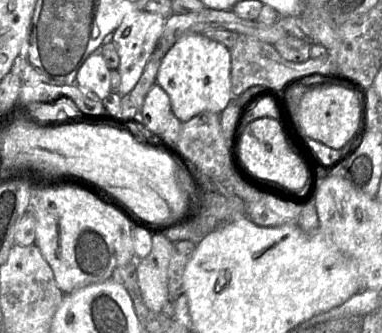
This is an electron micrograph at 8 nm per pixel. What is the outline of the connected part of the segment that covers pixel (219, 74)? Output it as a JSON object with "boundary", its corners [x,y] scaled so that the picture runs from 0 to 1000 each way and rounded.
{"boundary":[[[526,99],[474,108],[419,186],[408,252],[440,282],[448,333],[476,369],[531,336],[579,339],[607,300],[602,150]]]}

